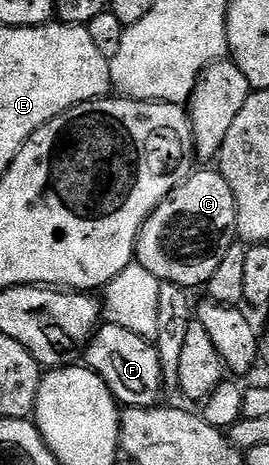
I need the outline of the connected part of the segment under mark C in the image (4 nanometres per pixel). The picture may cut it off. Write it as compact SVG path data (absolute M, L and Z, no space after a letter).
M209 167L200 171L190 173L187 180L178 185L155 211L145 226L141 228L141 234L137 240L137 252L135 254L136 264L147 267L151 275L155 275L158 281L166 285L180 285L182 289L190 291L196 290L196 285L208 286L211 274L215 267L219 267L219 262L223 260L223 255L235 244L235 234L237 231L237 208L235 207L235 195L227 183L227 179L220 171L209 170Z

